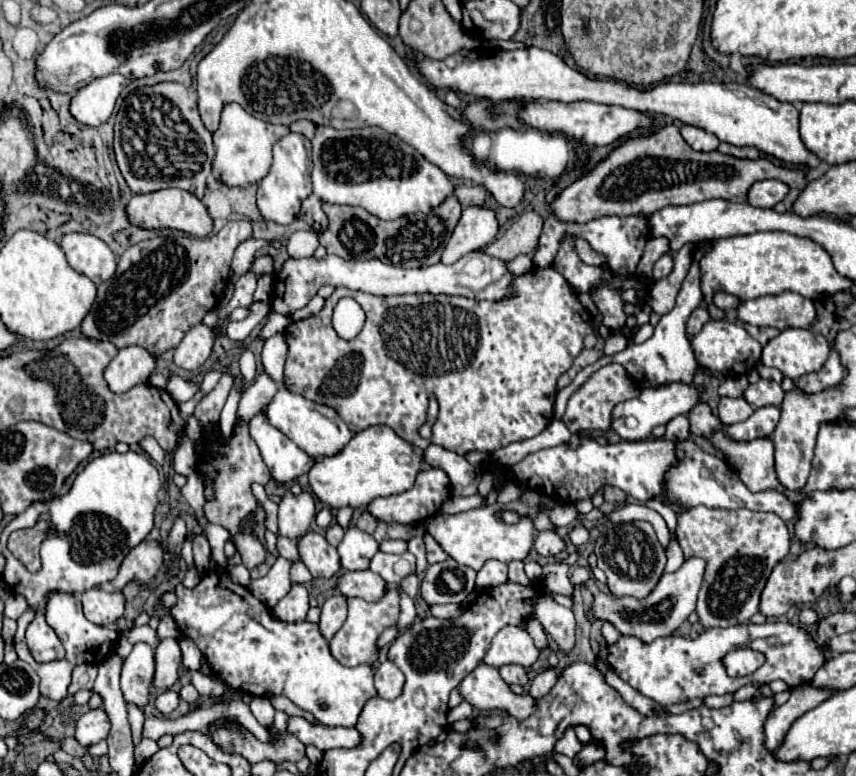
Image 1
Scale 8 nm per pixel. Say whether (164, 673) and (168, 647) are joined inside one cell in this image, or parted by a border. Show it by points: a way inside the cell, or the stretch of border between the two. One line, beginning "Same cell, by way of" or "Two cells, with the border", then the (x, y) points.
Same cell, by way of (167, 660)

